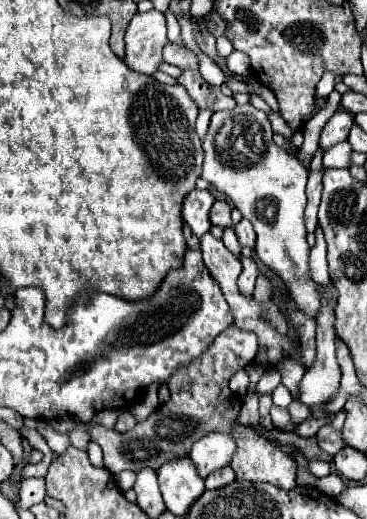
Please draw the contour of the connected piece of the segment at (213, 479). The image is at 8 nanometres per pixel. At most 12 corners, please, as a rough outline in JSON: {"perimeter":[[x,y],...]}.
{"perimeter":[[230,466],[214,470],[206,478],[206,488],[226,486],[236,476]]}

